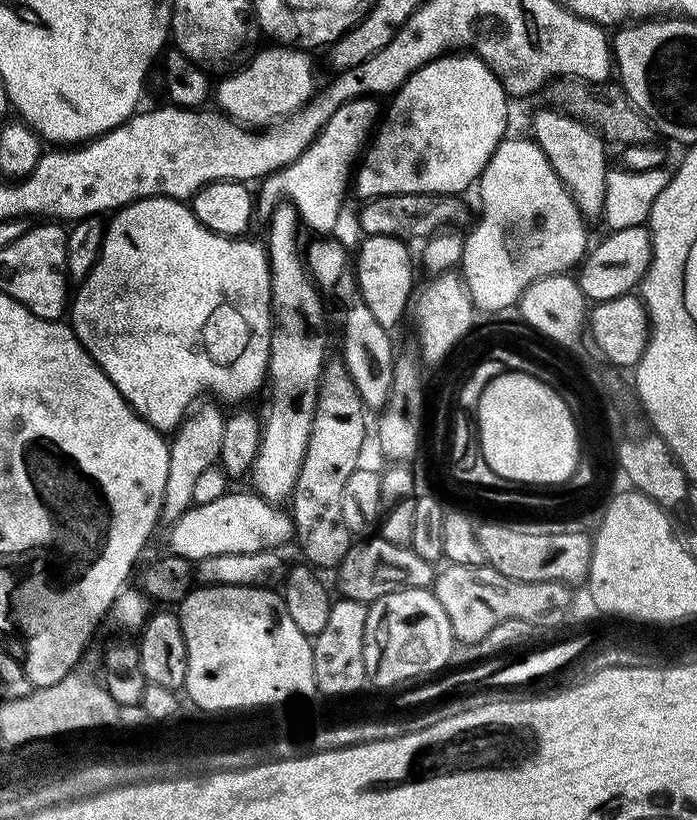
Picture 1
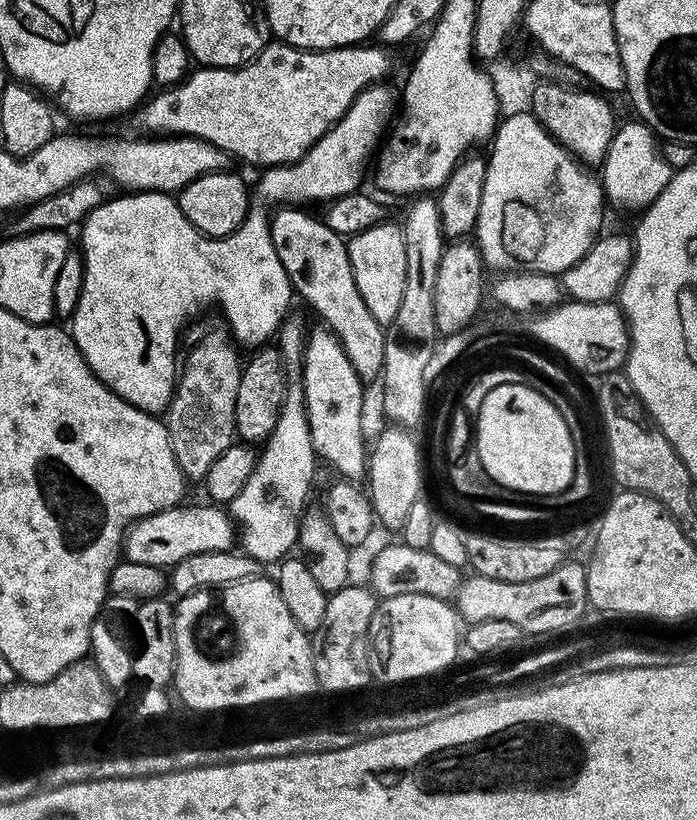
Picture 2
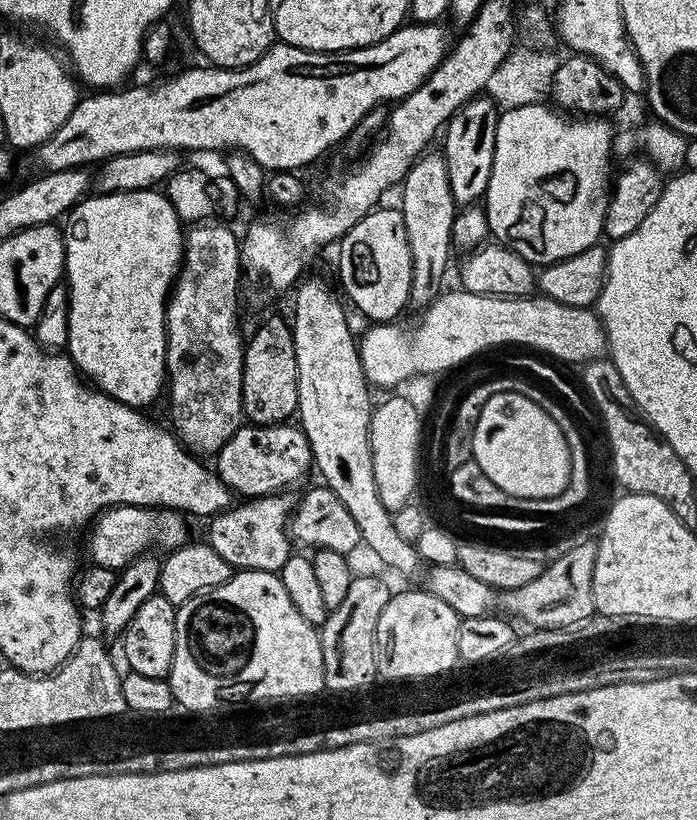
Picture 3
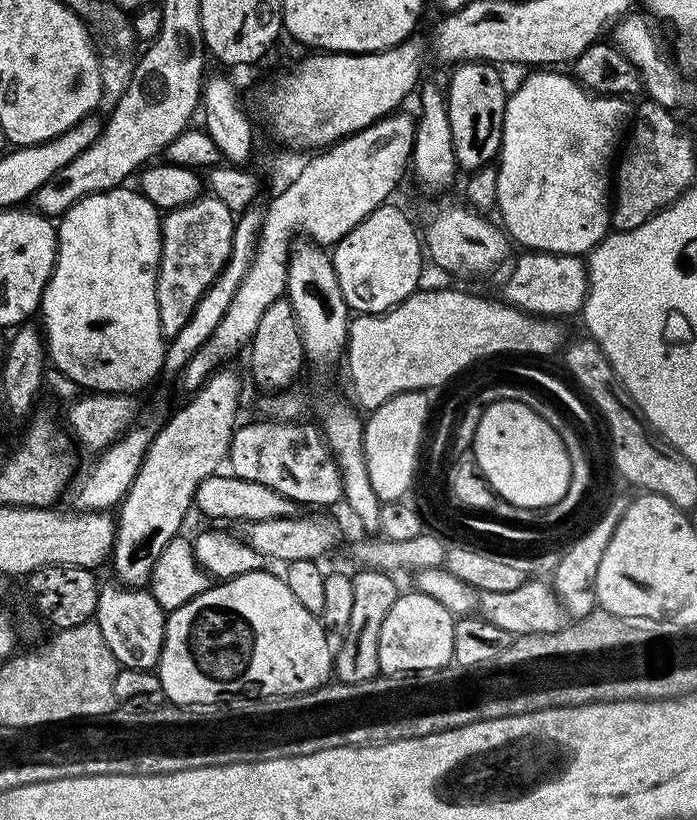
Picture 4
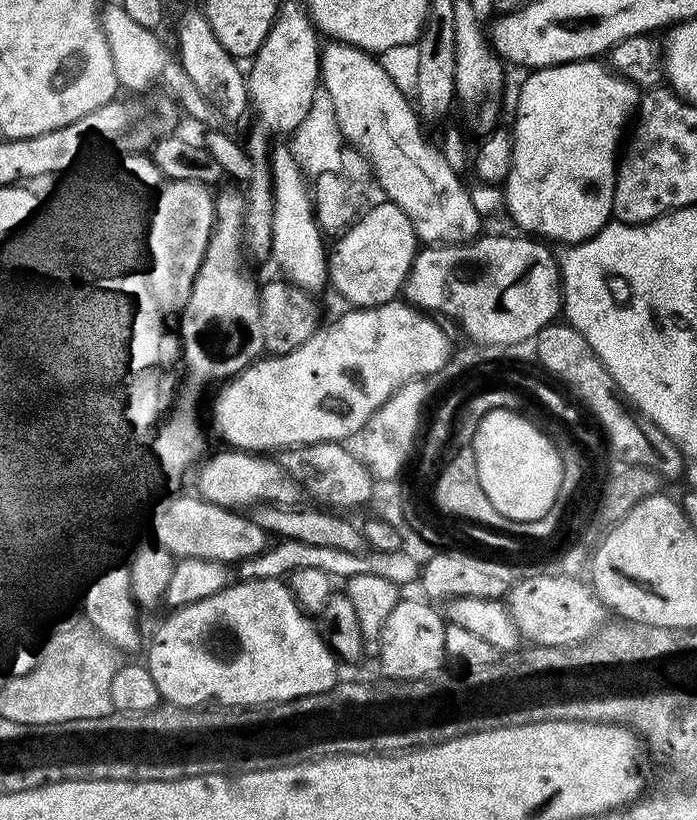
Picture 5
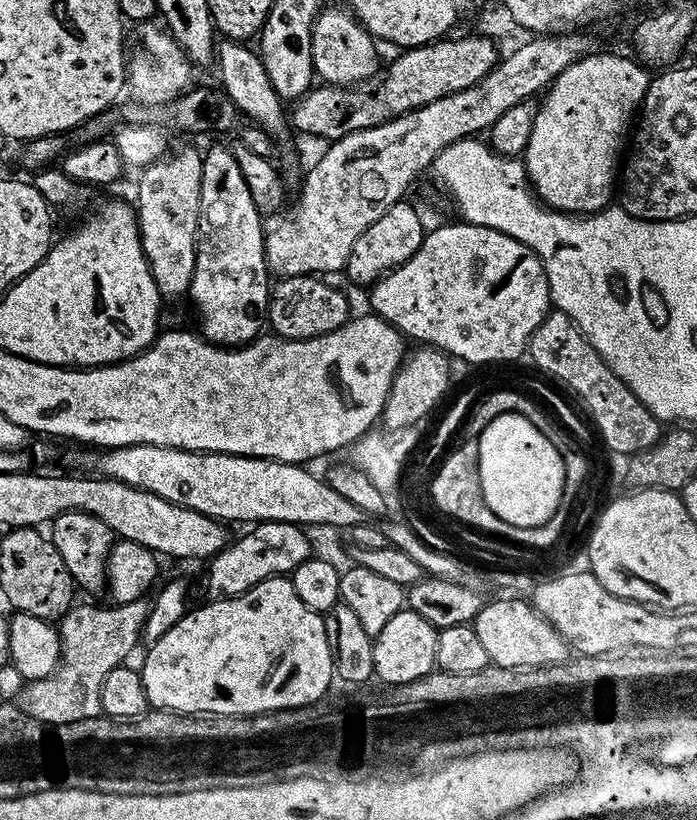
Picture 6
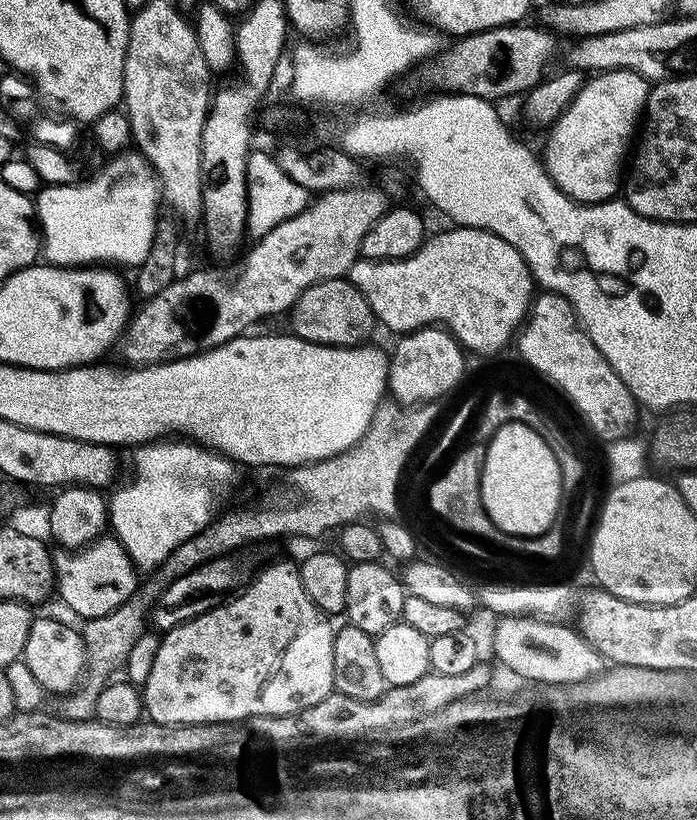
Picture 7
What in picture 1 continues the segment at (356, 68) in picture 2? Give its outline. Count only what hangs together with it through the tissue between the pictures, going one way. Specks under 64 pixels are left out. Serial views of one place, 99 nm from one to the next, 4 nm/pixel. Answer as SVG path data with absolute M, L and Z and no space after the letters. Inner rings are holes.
M296 46L272 47L276 48L268 48L265 52L257 51L239 69L241 72L237 76L226 77L214 88L214 104L215 100L217 104L215 107L229 120L243 124L249 130L264 130L277 120L294 115L318 91L316 68L307 51Z

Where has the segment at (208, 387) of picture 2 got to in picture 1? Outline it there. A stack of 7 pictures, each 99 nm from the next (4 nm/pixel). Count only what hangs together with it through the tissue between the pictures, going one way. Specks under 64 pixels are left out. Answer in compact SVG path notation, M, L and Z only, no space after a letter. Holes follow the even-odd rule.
M201 403L199 406L193 407L184 417L180 427L171 433L168 445L170 470L166 474L166 490L160 511L160 519L165 525L176 524L178 518L182 518L182 514L186 514L186 510L192 507L194 486L197 485L198 478L220 459L225 413L220 412L221 405L219 403L211 403Z

